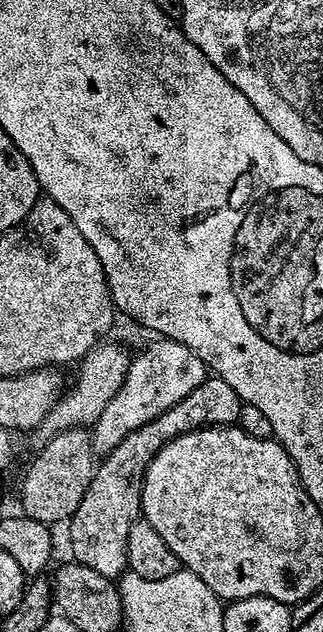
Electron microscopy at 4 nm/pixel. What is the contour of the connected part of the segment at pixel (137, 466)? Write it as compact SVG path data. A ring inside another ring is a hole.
M208 375L201 385L194 387L184 399L174 403L166 411L162 411L162 415L150 419L150 423L138 427L138 431L130 431L130 435L126 435L126 439L122 439L122 443L118 443L118 447L114 447L114 451L103 454L102 460L95 466L92 481L86 487L81 503L78 504L77 510L71 515L66 525L68 541L72 544L71 560L90 567L90 571L98 571L98 575L103 577L119 578L128 569L126 539L130 535L132 522L141 516L140 484L144 481L144 472L154 459L154 455L158 451L162 451L162 447L166 443L170 443L183 433L189 433L201 427L235 426L240 419L241 404L238 391L234 391L234 387L230 387L230 383L226 383L221 377Z

